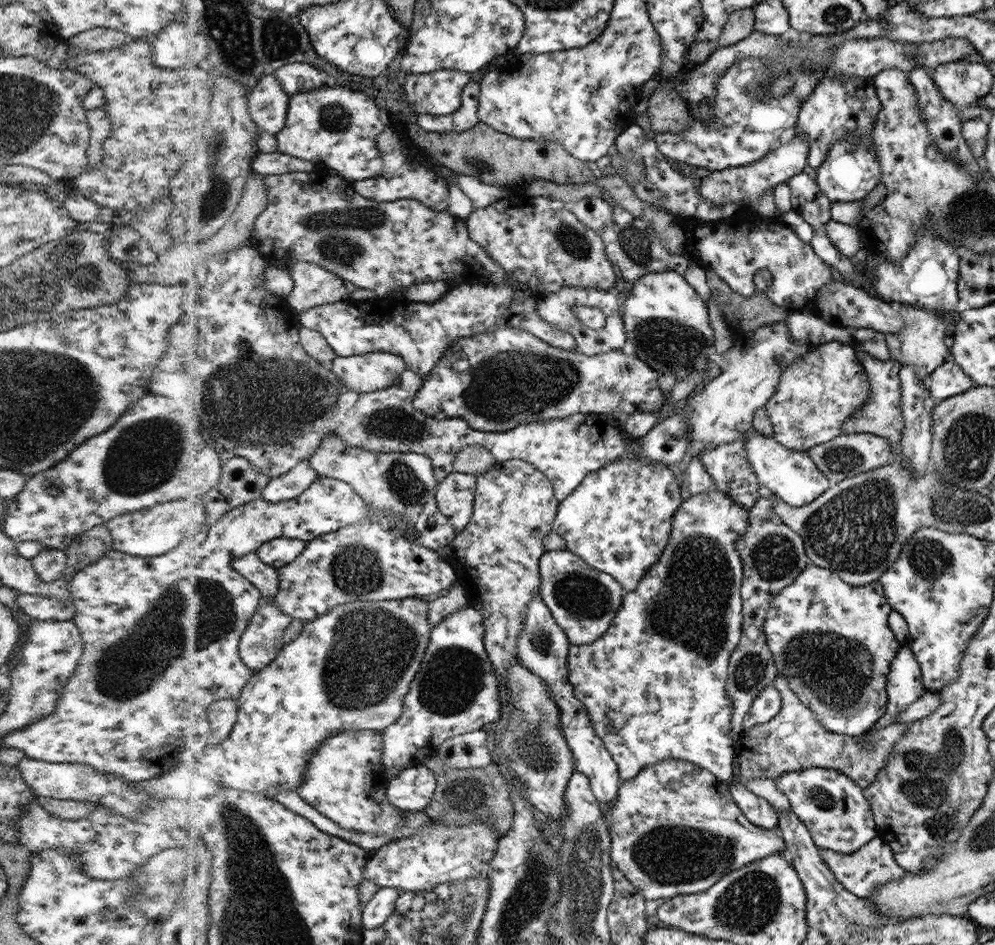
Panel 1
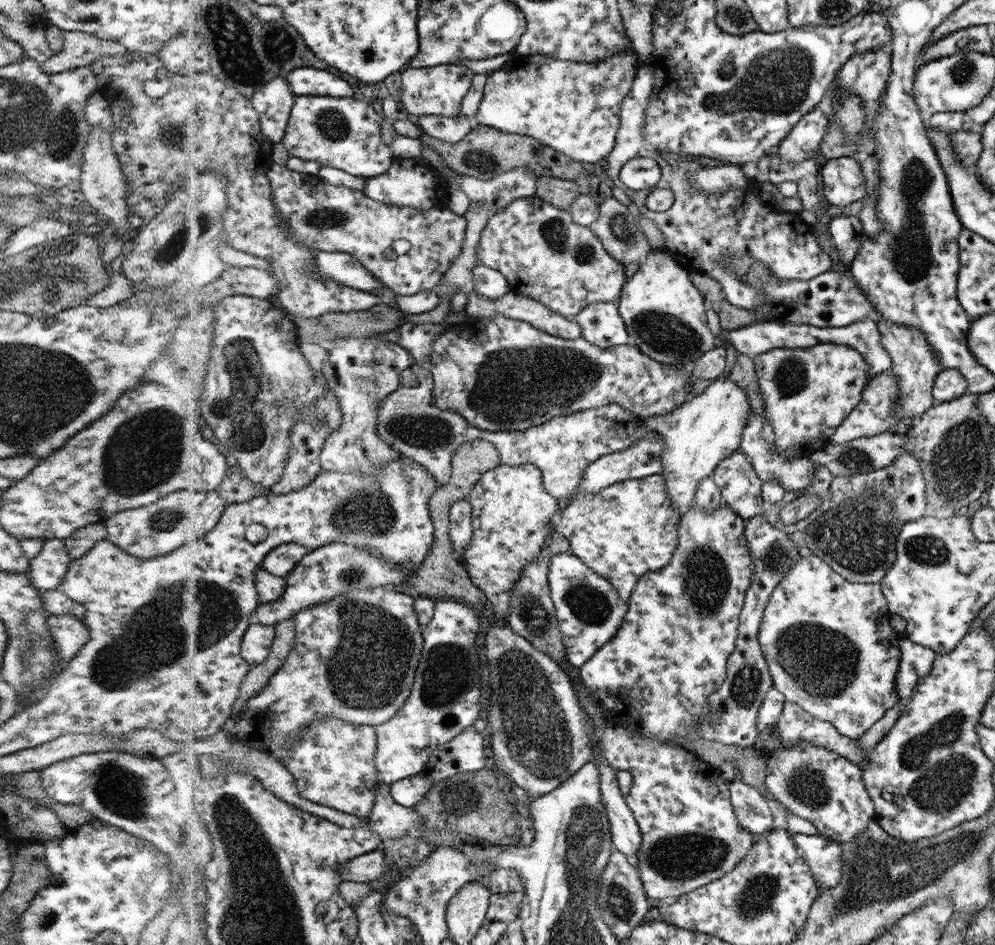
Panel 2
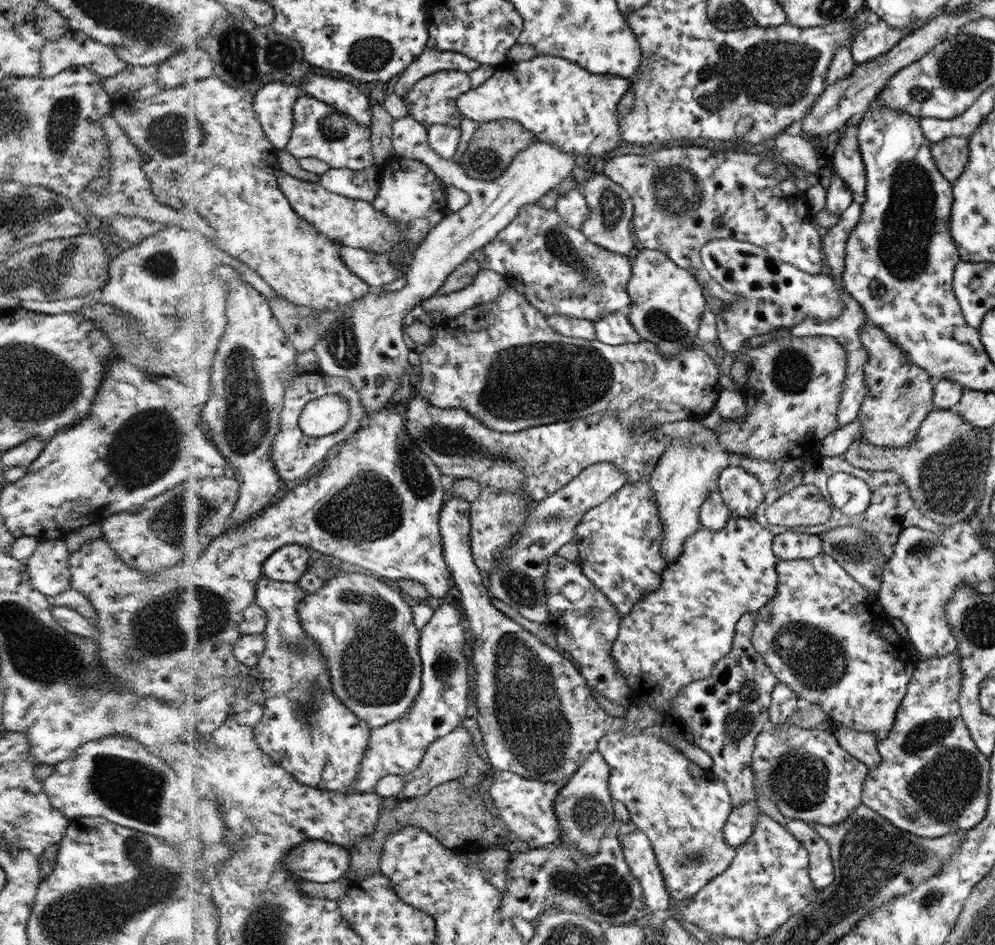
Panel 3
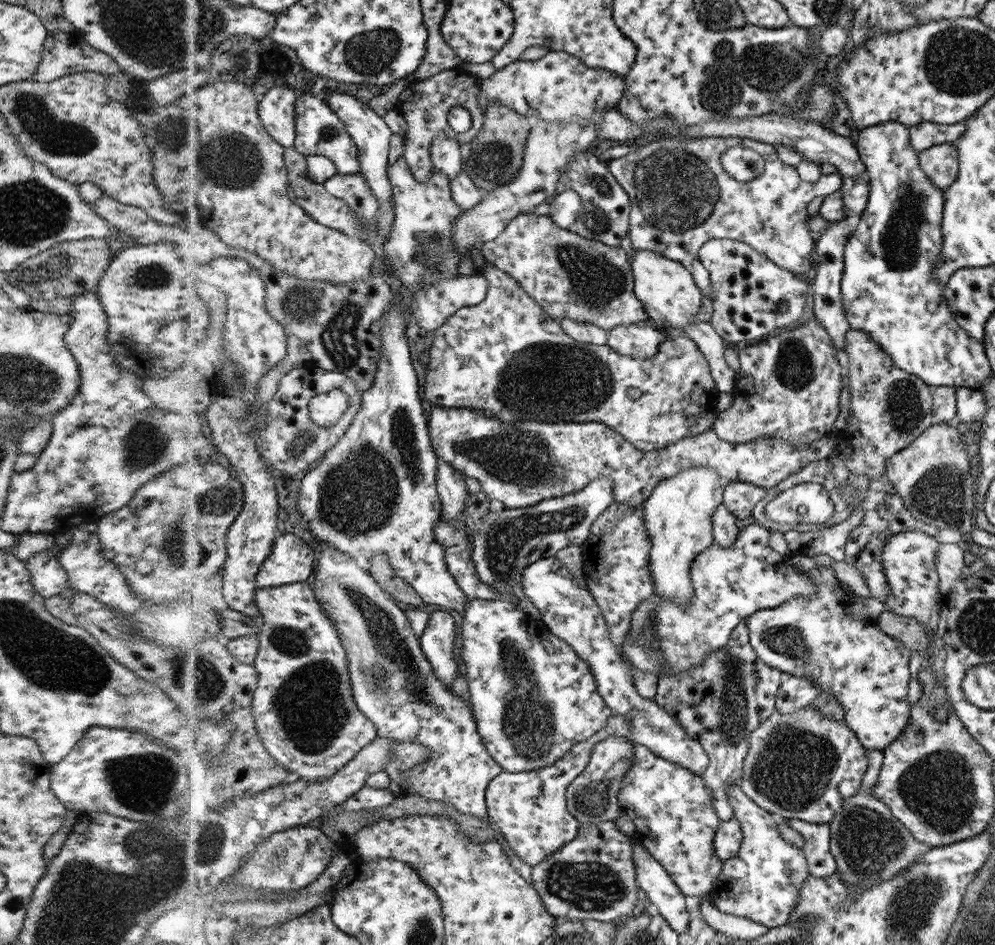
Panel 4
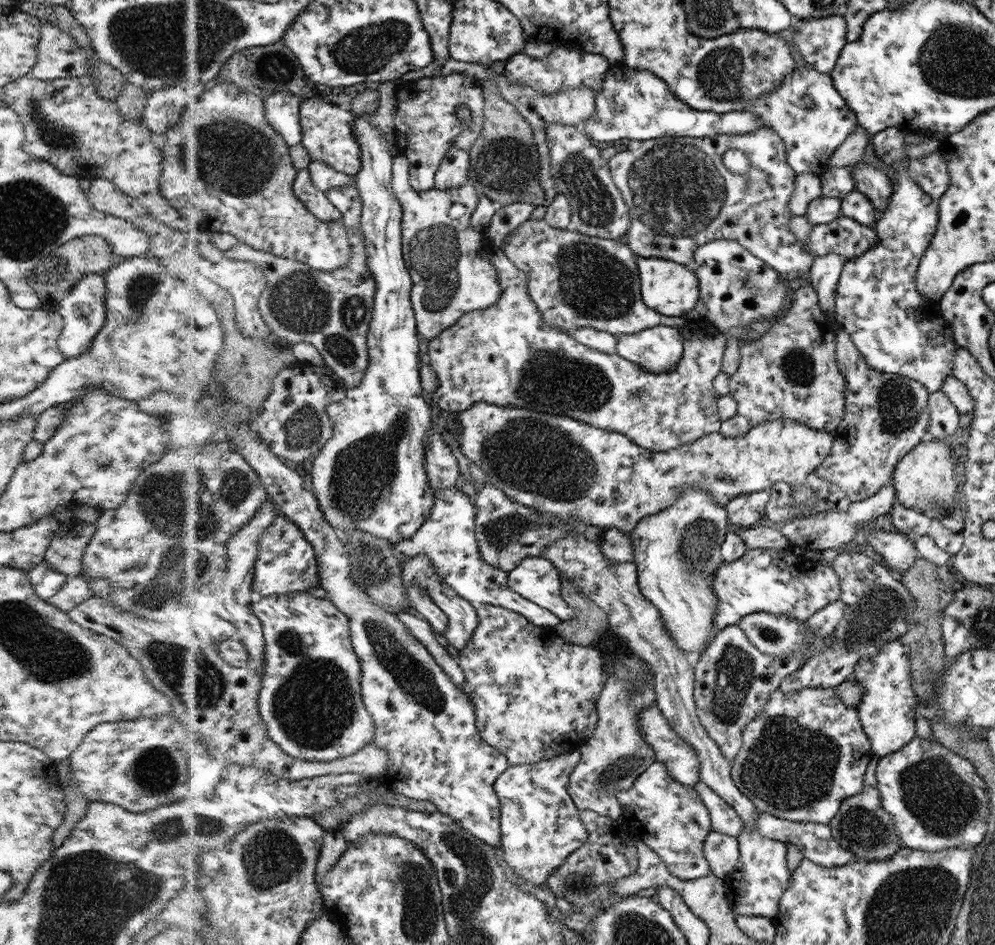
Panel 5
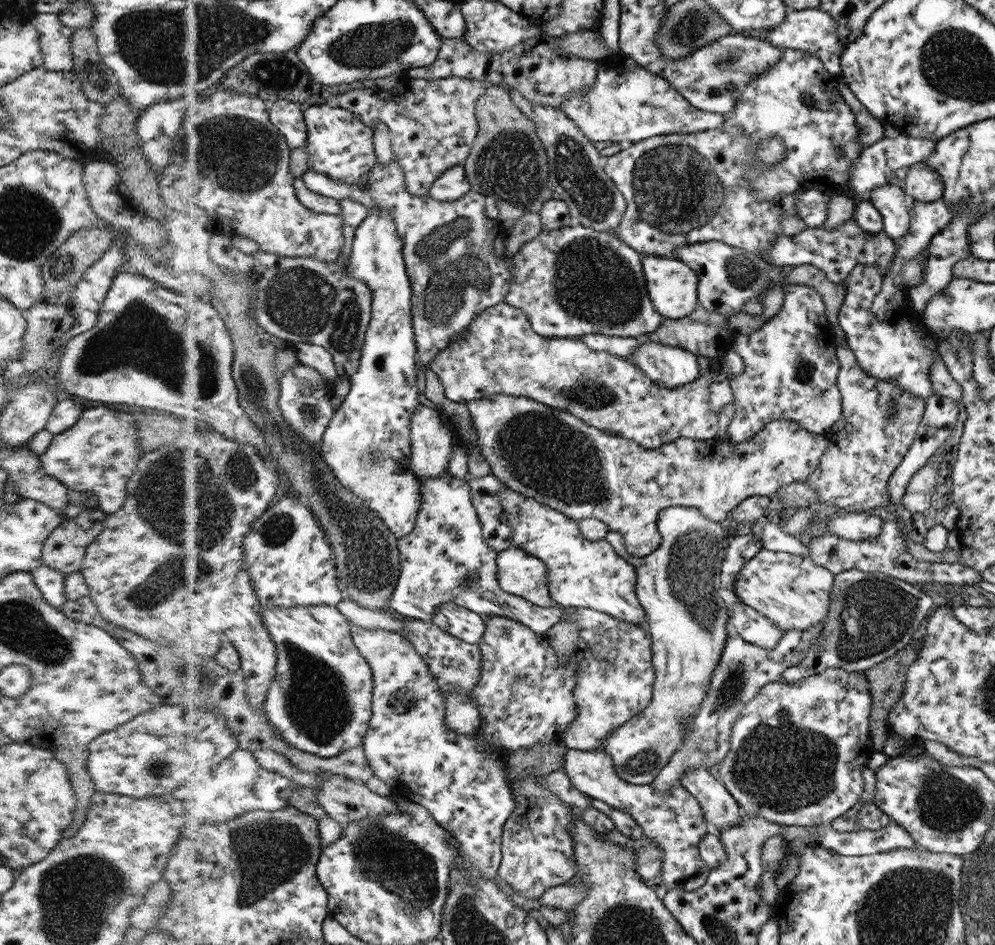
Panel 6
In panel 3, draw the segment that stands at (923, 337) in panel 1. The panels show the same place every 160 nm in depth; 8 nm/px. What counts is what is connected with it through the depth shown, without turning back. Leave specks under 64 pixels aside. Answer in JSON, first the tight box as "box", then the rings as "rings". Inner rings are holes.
{"box":[856,323,931,448],"rings":[[[873,323],[864,324],[858,335],[867,351],[864,364],[867,392],[856,415],[863,428],[859,440],[875,448],[903,448],[914,440],[921,422],[931,410],[928,371],[909,363],[901,347]]]}

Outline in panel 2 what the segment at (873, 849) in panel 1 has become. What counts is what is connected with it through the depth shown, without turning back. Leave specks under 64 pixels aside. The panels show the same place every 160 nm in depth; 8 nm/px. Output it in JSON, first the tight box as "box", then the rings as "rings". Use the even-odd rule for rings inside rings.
{"box":[793,834,842,889],"rings":[[[794,834],[793,842],[800,847],[821,889],[829,889],[841,880],[842,850],[838,843],[821,835]]]}

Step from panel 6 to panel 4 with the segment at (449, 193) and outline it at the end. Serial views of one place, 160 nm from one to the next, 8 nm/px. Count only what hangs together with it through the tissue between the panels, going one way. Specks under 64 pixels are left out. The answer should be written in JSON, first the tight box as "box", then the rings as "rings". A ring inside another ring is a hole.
{"box":[432,136,463,180],"rings":[[[440,136],[432,142],[432,166],[448,180],[463,170],[459,143],[454,138]]]}

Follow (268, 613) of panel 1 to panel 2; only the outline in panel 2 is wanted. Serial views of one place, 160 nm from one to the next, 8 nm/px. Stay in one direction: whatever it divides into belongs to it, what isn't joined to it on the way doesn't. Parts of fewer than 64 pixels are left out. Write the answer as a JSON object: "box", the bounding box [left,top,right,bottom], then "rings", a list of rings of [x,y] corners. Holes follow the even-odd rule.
{"box":[242,621,276,666],"rings":[[[253,621],[242,642],[242,655],[252,666],[261,664],[271,654],[276,637],[276,625],[264,625]]]}

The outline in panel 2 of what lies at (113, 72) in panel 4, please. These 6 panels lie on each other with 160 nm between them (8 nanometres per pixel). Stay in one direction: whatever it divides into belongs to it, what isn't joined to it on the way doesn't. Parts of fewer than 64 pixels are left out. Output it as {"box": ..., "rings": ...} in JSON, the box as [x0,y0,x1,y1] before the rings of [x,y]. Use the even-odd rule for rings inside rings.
{"box":[39,31,126,74],"rings":[[[62,31],[62,47],[57,53],[53,53],[49,58],[43,60],[39,66],[41,72],[47,74],[59,74],[67,69],[75,69],[81,66],[92,65],[103,55],[122,55],[125,54],[126,48],[117,41],[106,41],[94,37],[92,34],[81,31]]]}

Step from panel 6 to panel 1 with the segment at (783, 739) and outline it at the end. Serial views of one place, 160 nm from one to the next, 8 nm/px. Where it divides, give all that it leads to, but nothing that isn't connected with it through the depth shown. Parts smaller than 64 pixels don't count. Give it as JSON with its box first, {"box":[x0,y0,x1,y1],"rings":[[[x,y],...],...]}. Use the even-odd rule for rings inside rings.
{"box":[774,767,876,854],"rings":[[[811,767],[785,772],[774,781],[776,788],[786,796],[790,811],[808,827],[818,850],[826,848],[851,854],[876,836],[870,803],[863,790],[848,775],[825,767]]]}

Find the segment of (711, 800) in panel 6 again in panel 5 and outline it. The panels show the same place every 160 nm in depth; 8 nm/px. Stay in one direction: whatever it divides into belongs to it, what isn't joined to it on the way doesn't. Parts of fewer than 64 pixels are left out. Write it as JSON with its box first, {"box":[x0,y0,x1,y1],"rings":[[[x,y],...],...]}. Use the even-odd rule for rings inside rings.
{"box":[638,704,700,788],"rings":[[[656,704],[647,705],[638,714],[645,741],[655,750],[656,760],[664,763],[668,773],[678,783],[696,788],[700,784],[700,759],[696,750],[672,729]]]}

